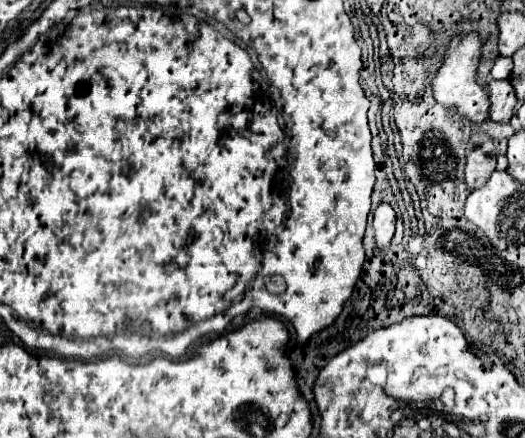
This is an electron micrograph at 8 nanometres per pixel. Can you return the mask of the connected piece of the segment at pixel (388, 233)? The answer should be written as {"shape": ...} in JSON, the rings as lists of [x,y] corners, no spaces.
{"shape":[[[382,203],[374,213],[374,231],[376,231],[376,247],[384,253],[392,239],[396,229],[396,213],[388,203]]]}

